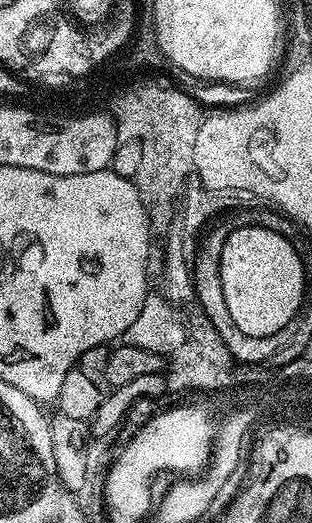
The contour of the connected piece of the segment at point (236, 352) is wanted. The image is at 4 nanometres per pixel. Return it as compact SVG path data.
M242 207L238 208L231 216L233 217L230 224L214 224L210 228L210 231L212 230L211 234L207 238L205 238L206 236L202 238L202 241L204 240L203 246L200 247L199 254L195 257L195 263L193 259L194 295L199 301L205 321L208 321L212 325L210 328L223 339L223 343L227 345L230 357L236 364L265 365L278 360L283 335L281 333L274 333L271 336L253 336L246 335L245 332L241 331L233 323L233 319L228 316L229 307L225 301L224 288L221 287L220 277L221 251L224 250L224 245L232 228L261 225L264 224L265 218L263 218L263 213L259 209L242 209Z

